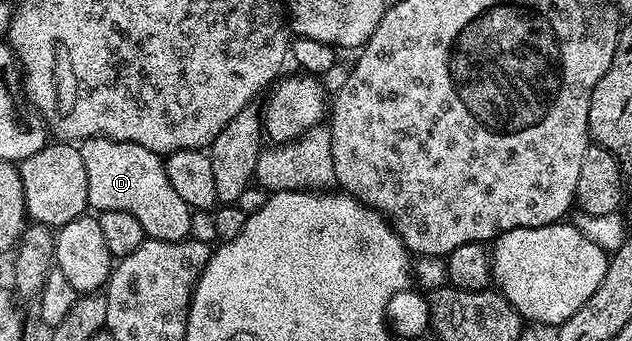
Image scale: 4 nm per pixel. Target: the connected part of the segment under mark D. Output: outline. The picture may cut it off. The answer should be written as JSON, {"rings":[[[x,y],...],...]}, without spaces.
{"rings":[[[83,138],[78,146],[88,175],[88,200],[95,211],[119,210],[132,212],[140,220],[147,238],[184,242],[191,237],[192,209],[172,188],[165,172],[165,161],[140,144],[121,142],[111,138]]]}

